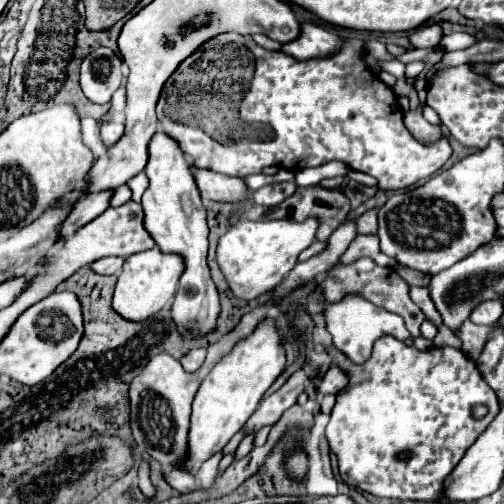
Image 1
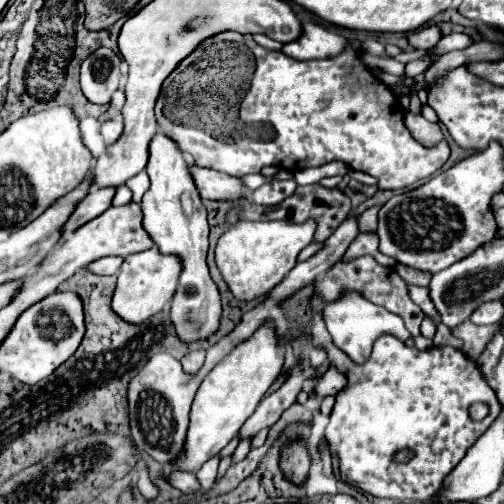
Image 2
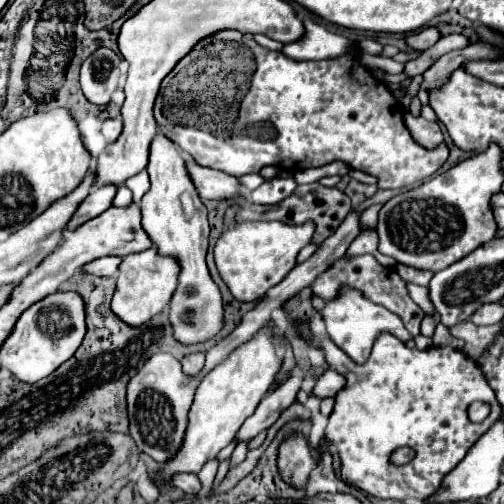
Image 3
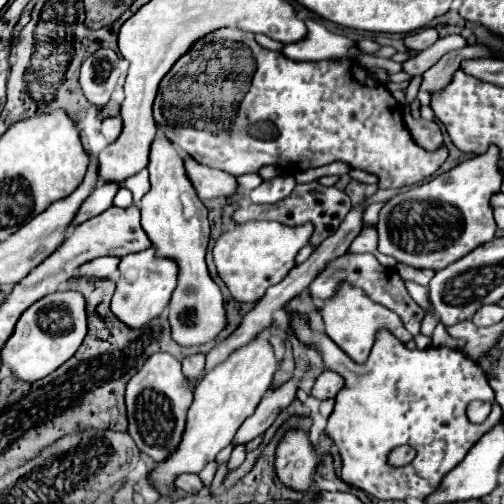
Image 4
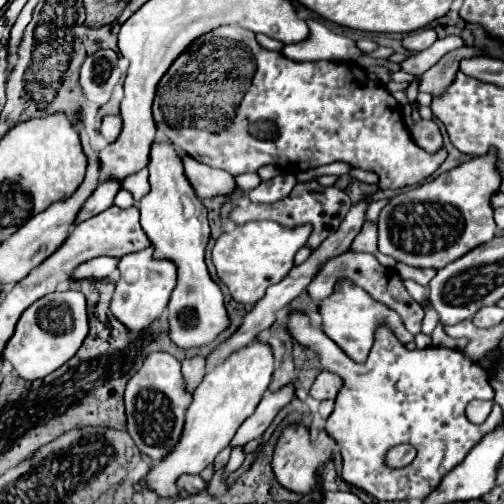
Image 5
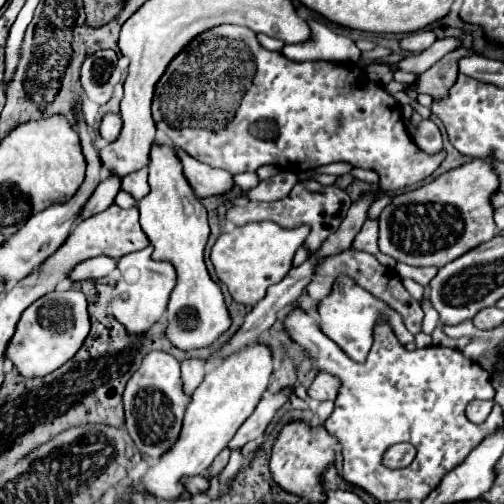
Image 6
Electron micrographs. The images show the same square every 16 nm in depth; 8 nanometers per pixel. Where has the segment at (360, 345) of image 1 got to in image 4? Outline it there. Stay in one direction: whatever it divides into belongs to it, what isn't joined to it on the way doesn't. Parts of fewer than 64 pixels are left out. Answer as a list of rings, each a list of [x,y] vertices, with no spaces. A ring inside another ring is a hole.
[[[342,284],[336,292],[336,296],[332,300],[324,300],[324,308],[320,310],[324,326],[326,326],[326,334],[336,342],[336,346],[340,346],[354,362],[366,362],[370,348],[374,344],[374,338],[380,330],[388,330],[392,332],[400,342],[408,342],[412,340],[412,336],[406,332],[400,316],[396,316],[392,310],[384,308],[382,304],[376,304],[372,300],[368,300],[368,296],[364,296],[358,288],[352,288],[348,284]]]

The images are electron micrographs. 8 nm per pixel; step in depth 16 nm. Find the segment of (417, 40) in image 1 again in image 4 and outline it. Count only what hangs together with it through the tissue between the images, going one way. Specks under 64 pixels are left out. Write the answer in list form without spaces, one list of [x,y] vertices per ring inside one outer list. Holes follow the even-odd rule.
[[[422,28],[422,30],[416,30],[416,32],[410,32],[406,34],[404,42],[408,48],[412,48],[414,52],[422,52],[426,48],[430,48],[436,40],[438,40],[438,30],[436,28]]]

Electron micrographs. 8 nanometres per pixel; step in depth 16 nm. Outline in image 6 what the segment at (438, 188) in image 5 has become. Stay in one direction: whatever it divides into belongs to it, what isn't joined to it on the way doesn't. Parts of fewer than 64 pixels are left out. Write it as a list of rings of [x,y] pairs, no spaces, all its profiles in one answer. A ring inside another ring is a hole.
[[[494,156],[474,158],[436,180],[402,192],[380,214],[380,252],[408,266],[436,266],[460,258],[496,234],[490,196],[498,190],[500,178],[494,172]]]

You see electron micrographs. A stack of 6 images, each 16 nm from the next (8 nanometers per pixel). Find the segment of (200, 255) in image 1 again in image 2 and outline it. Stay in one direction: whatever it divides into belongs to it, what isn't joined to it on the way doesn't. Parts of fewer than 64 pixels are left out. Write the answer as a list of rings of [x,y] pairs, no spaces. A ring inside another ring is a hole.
[[[158,132],[150,142],[150,160],[146,166],[150,176],[150,188],[142,196],[142,212],[144,212],[144,228],[160,248],[162,254],[176,254],[182,258],[184,272],[180,274],[180,284],[172,300],[170,318],[176,326],[176,334],[182,340],[200,340],[208,338],[218,330],[220,320],[220,292],[210,278],[210,270],[206,264],[208,254],[208,222],[206,208],[200,200],[198,188],[190,174],[188,162],[174,144],[172,138]]]

